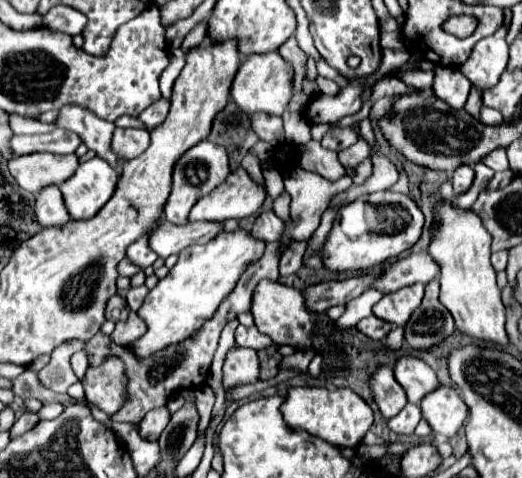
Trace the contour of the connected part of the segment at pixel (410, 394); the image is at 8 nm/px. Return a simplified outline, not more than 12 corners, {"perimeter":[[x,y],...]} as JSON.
{"perimeter":[[397,360],[395,380],[417,406],[439,388],[435,372],[423,360]]}

